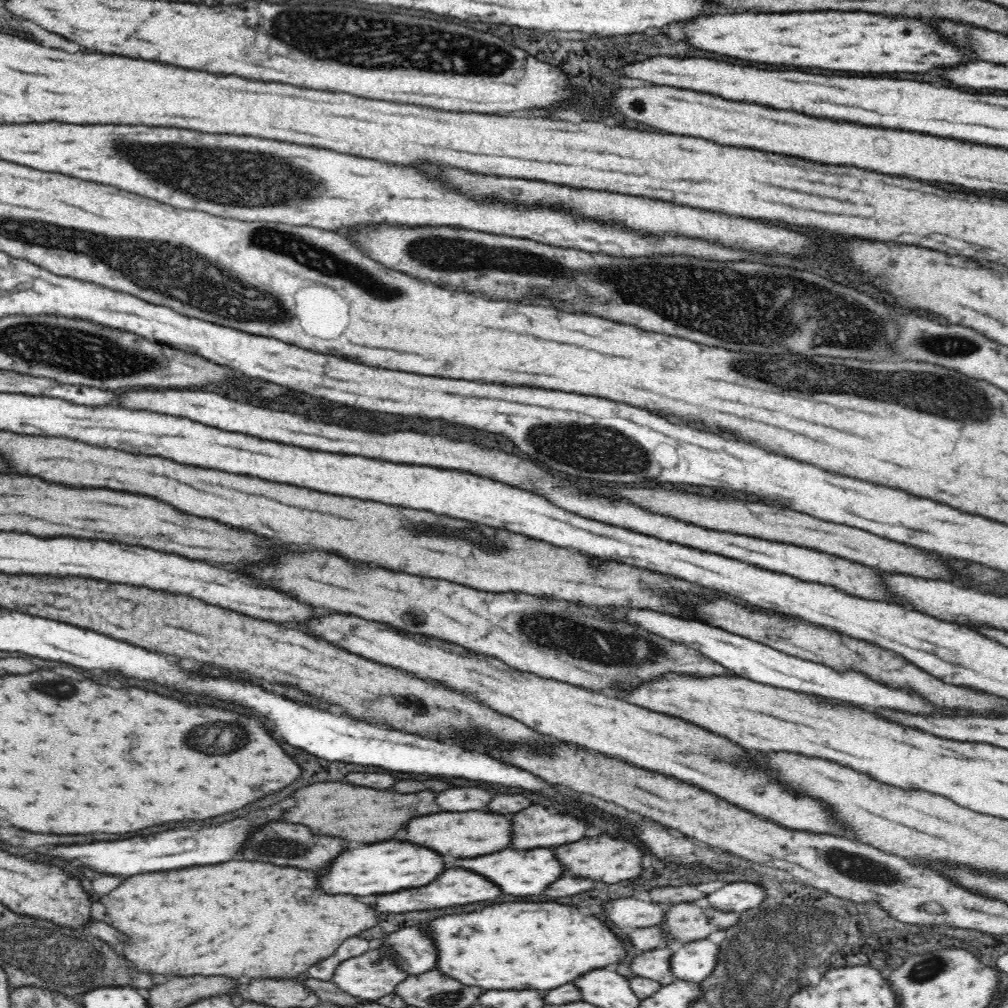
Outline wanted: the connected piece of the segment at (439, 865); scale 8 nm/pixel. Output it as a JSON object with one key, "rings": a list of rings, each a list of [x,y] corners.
{"rings":[[[380,842],[370,846],[360,846],[342,852],[330,868],[320,874],[320,890],[326,894],[392,894],[402,888],[418,888],[436,880],[444,872],[442,858],[428,848],[414,846],[408,842]]]}

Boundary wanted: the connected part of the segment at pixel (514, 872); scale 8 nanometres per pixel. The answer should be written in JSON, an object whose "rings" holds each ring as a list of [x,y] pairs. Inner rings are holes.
{"rings":[[[536,848],[536,850],[500,850],[496,854],[486,854],[486,856],[478,856],[478,858],[464,858],[464,860],[456,860],[454,864],[446,864],[446,868],[464,868],[464,870],[476,870],[476,874],[488,878],[492,884],[500,886],[500,890],[504,894],[510,896],[534,896],[540,894],[546,886],[550,886],[556,878],[560,878],[562,866],[558,864],[554,852],[550,848]]]}

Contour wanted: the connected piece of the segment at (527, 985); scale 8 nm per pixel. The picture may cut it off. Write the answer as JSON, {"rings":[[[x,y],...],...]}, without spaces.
{"rings":[[[556,902],[494,904],[480,912],[436,918],[422,924],[422,928],[430,934],[428,937],[436,946],[436,969],[466,986],[478,986],[484,990],[552,990],[594,968],[622,962],[626,956],[622,940],[604,922]]]}

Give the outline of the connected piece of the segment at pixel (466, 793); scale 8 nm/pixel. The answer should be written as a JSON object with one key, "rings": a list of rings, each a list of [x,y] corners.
{"rings":[[[450,788],[436,796],[436,804],[444,812],[466,812],[480,810],[492,796],[482,788]]]}

